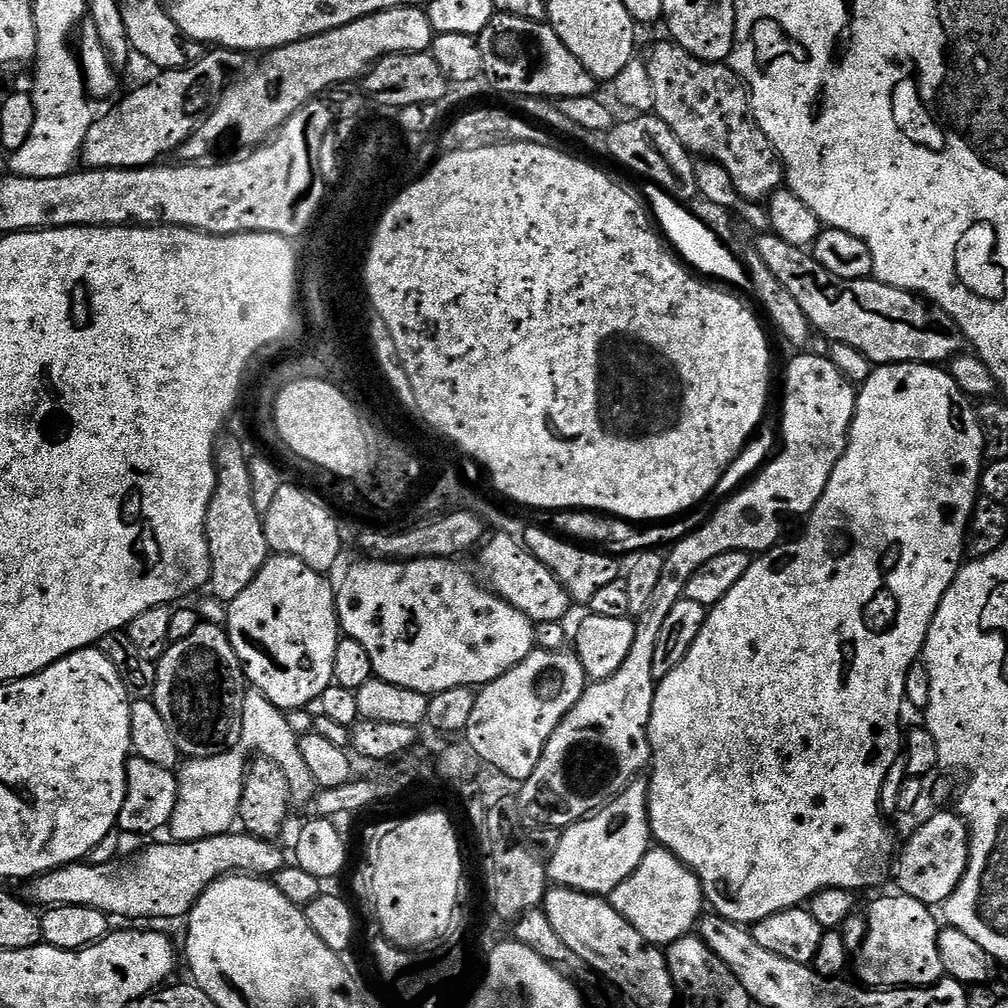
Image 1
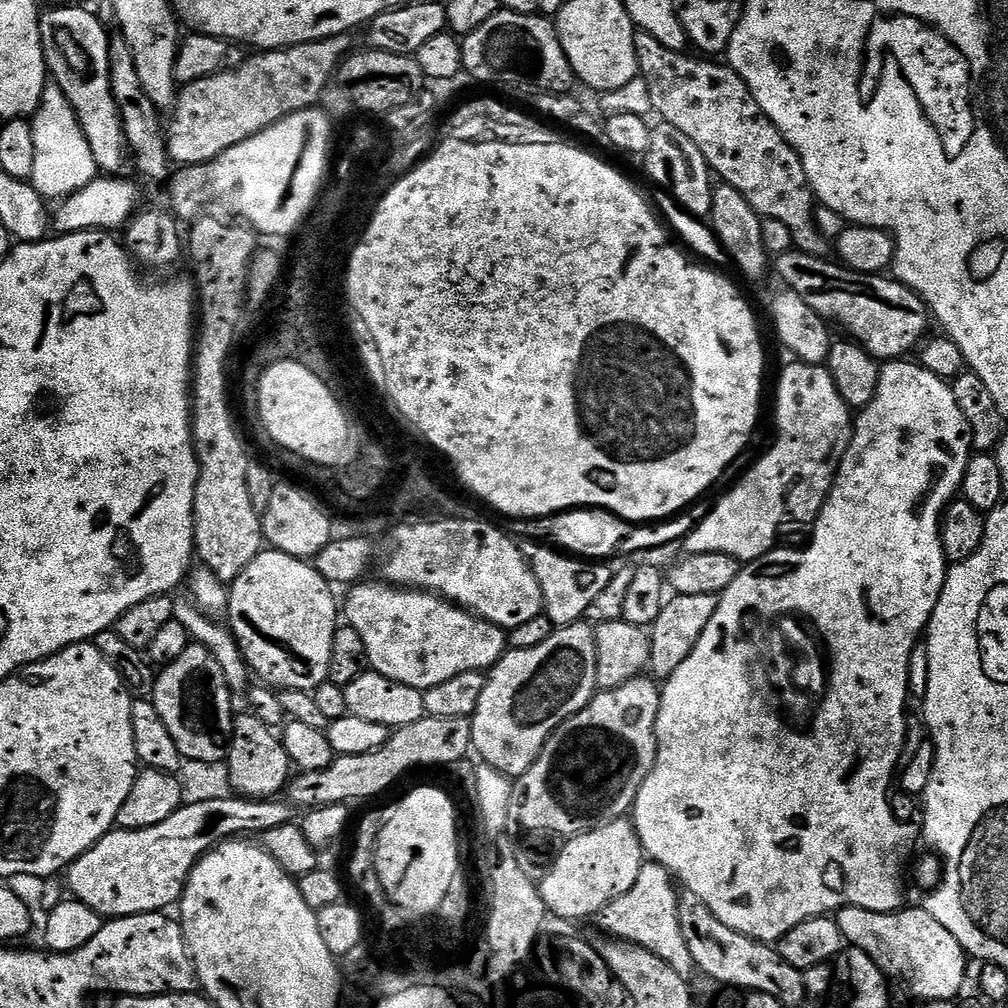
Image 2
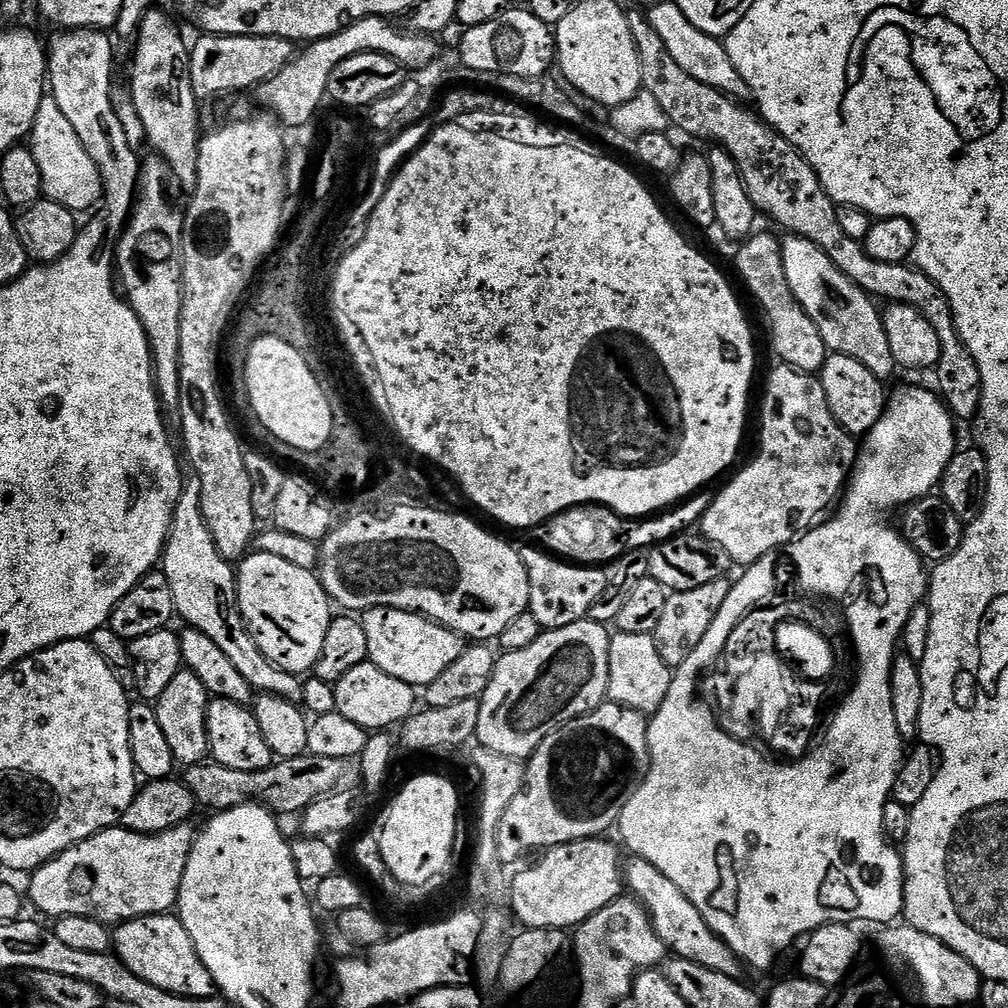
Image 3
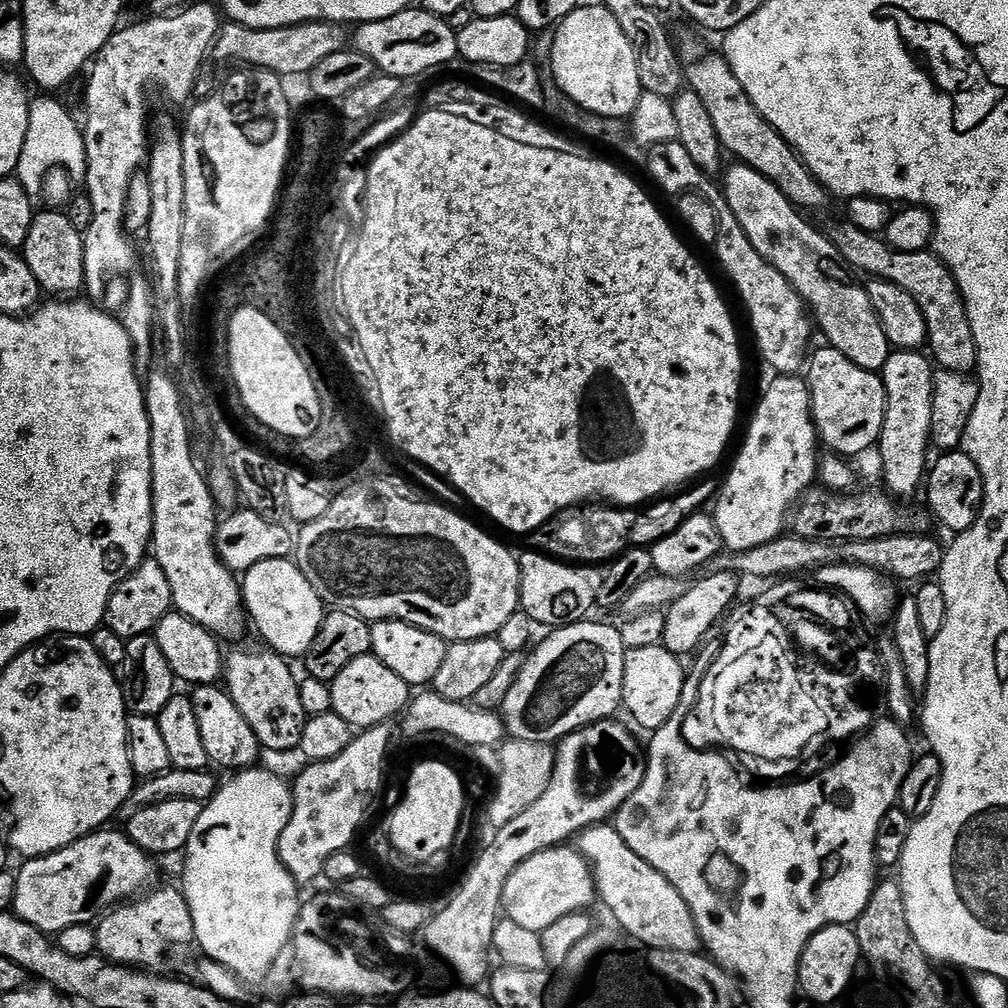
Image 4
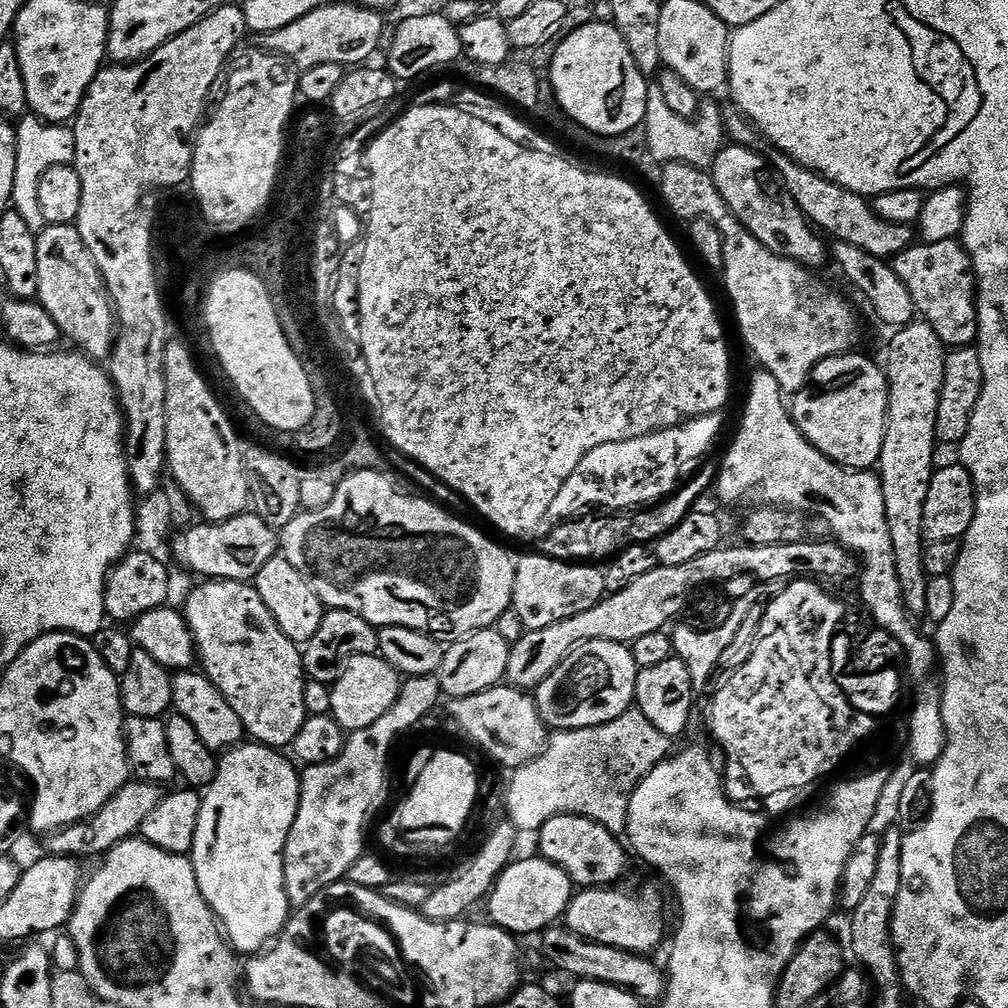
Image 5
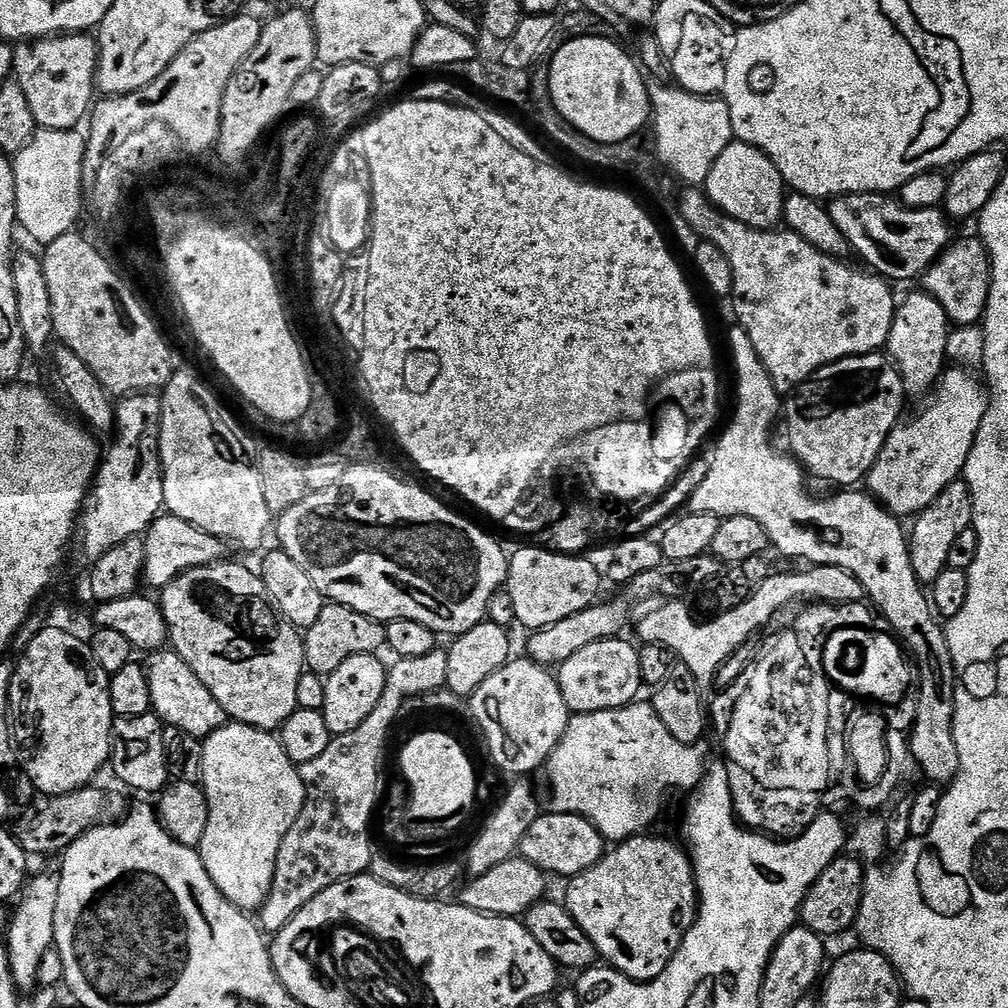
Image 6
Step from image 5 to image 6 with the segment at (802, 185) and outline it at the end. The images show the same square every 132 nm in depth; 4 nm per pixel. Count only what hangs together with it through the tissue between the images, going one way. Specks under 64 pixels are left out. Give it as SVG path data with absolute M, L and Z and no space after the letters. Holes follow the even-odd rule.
M863 192L849 196L834 196L827 201L826 207L830 218L834 218L834 226L838 226L838 230L842 230L842 238L846 238L849 249L853 253L857 252L865 260L863 263L875 275L883 276L889 282L897 282L896 280L919 281L923 277L924 271L948 249L954 239L953 225L940 208L910 210L906 206L902 206L899 199L888 194Z

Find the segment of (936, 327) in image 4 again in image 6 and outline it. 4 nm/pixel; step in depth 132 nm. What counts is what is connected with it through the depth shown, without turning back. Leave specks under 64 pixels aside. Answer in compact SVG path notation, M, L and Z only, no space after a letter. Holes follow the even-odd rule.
M972 234L965 240L953 239L948 249L941 254L922 277L923 291L928 292L946 310L949 321L956 326L979 325L990 298L992 267L986 246L979 235Z

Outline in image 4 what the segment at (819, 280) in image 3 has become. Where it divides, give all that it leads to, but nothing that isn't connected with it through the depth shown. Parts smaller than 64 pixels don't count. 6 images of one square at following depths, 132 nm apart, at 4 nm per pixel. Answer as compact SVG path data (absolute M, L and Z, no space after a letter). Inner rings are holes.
M732 162L727 168L728 165L722 172L722 191L730 210L734 210L734 218L742 222L742 230L746 230L746 238L750 238L754 250L794 286L804 299L819 335L821 332L829 345L838 346L850 362L879 373L888 360L890 345L878 322L878 314L874 314L867 287L855 280L857 277L840 257L831 239L825 233L823 236L814 225L807 224L803 220L805 217L774 182L739 162Z

